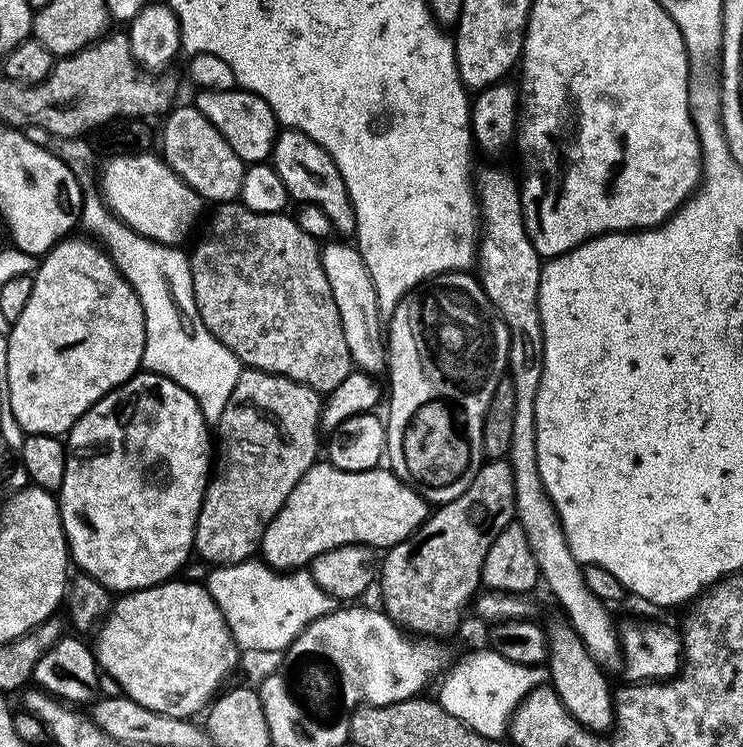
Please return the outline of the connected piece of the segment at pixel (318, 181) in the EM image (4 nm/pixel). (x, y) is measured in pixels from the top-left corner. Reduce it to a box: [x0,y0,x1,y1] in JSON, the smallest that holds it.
[270,131,356,237]

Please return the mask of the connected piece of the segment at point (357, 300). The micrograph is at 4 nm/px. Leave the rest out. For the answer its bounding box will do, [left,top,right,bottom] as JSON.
[322,242,386,373]

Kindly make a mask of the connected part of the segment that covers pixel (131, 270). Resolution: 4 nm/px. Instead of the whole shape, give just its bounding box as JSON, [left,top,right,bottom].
[92,207,242,425]

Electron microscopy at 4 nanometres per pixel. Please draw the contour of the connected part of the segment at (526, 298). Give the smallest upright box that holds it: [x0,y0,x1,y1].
[474,168,622,668]

